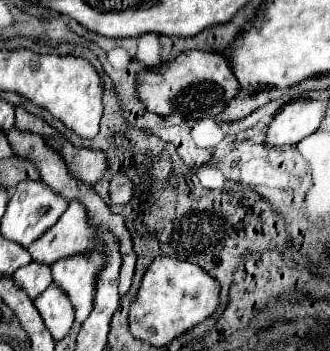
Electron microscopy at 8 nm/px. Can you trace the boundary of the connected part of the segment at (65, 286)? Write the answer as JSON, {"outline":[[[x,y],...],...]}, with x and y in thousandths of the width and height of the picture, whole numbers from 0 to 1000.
{"outline":[[[279,698],[267,721],[194,732],[158,761],[158,795],[212,846],[230,880],[230,920],[255,920],[279,886],[291,840],[291,789],[321,755],[321,721],[303,698]]]}

